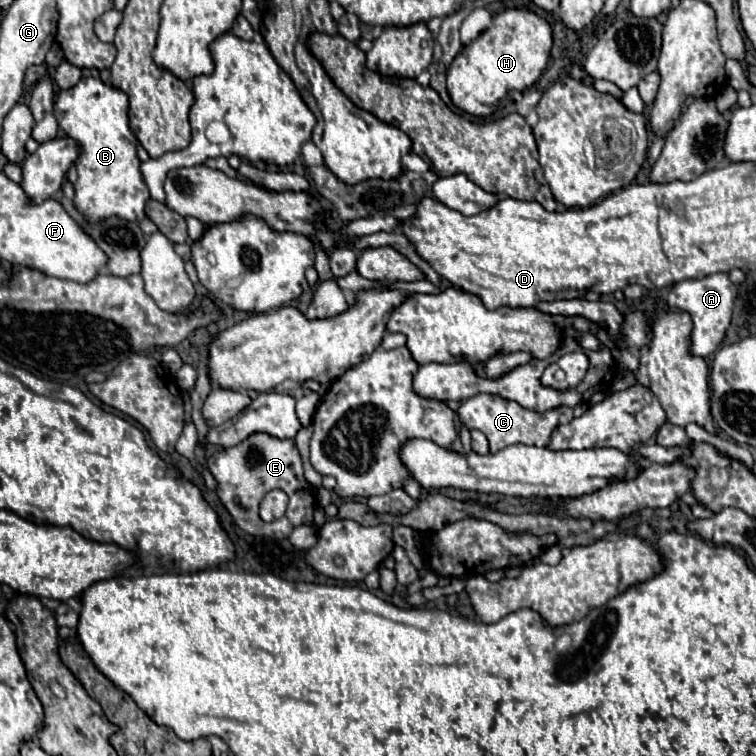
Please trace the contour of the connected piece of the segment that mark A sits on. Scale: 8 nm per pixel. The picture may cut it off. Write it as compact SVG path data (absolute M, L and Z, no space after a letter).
M711 274L699 280L683 280L677 282L669 294L667 294L667 304L671 310L683 310L689 312L693 320L693 336L691 336L691 354L695 356L709 356L711 352L717 350L721 344L725 330L731 322L733 314L733 304L735 304L735 292L737 286L729 280L727 274Z

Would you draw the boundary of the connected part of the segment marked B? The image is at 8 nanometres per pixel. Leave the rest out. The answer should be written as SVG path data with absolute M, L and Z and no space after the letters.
M81 78L73 88L61 90L55 102L59 128L79 144L75 208L89 220L99 222L109 216L119 216L129 222L143 220L143 208L149 198L147 186L139 172L137 138L129 128L129 100L119 88L101 82L101 78Z

